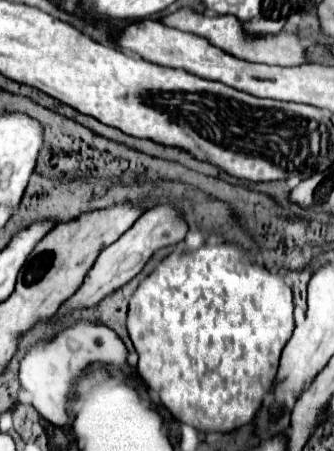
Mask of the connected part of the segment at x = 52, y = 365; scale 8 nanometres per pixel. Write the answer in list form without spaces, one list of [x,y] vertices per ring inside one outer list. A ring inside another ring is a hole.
[[[78,321],[74,327],[62,331],[56,339],[32,347],[28,355],[22,359],[20,363],[22,389],[32,395],[34,409],[50,425],[58,429],[68,427],[68,401],[70,401],[72,381],[80,377],[92,363],[112,365],[116,369],[128,367],[128,351],[122,339],[106,325],[98,325],[92,321]]]

